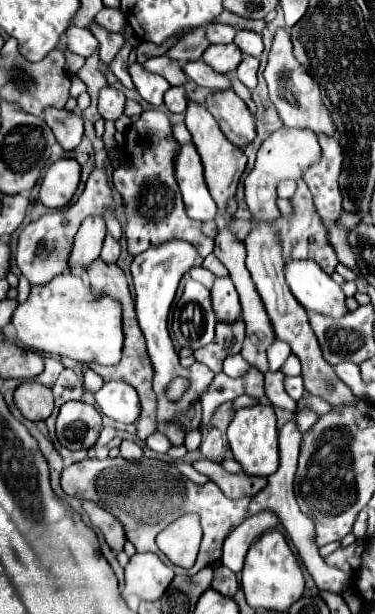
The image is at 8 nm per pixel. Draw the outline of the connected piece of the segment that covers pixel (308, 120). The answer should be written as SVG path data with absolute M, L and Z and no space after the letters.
M279 27L275 31L273 45L269 51L269 61L265 67L265 79L269 85L271 101L275 103L285 127L309 127L315 133L327 133L327 135L337 133L337 129L333 127L333 119L329 117L329 111L321 103L321 93L317 83L305 71L305 67L301 67L301 63L297 63L297 59L293 57L291 35L289 35L289 29L285 27Z

